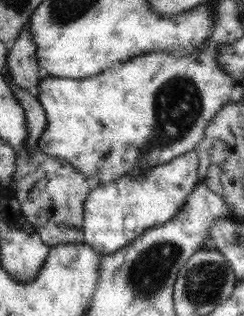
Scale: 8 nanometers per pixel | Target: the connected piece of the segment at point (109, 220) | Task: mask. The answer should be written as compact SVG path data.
M193 150L162 165L151 167L140 179L120 177L93 187L84 203L83 241L102 255L113 253L148 228L172 220L199 183L198 156Z

